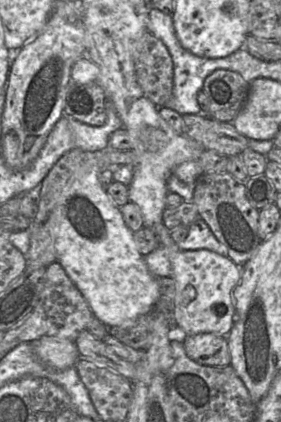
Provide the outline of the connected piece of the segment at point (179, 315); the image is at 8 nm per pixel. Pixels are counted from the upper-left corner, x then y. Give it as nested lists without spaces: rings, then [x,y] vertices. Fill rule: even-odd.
[[[162,222],[156,223],[155,232],[160,246],[166,250],[172,264],[175,281],[174,324],[187,336],[213,333],[227,336],[236,318],[233,291],[239,285],[242,268],[230,257],[206,249],[181,250],[171,238],[171,230]]]

